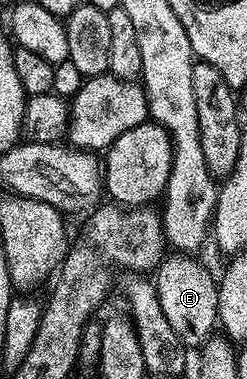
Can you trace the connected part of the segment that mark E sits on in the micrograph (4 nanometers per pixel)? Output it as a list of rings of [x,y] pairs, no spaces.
[[[167,255],[153,273],[153,282],[161,308],[173,331],[187,347],[202,347],[208,337],[216,332],[217,295],[219,287],[216,274],[211,274],[201,262],[191,255]]]

